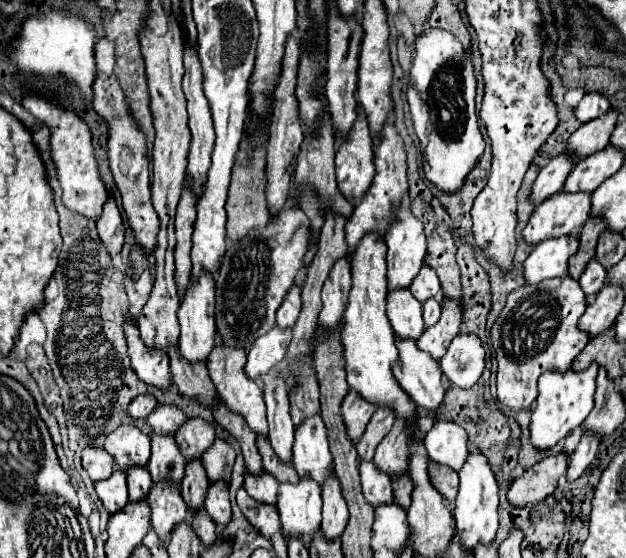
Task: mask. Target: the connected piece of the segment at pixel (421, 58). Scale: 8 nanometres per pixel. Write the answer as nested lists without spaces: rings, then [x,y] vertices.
[[[427,28],[415,38],[415,54],[409,68],[407,102],[415,134],[423,154],[425,180],[445,194],[459,192],[465,176],[475,168],[485,150],[485,140],[475,112],[477,76],[469,52],[447,30]]]

